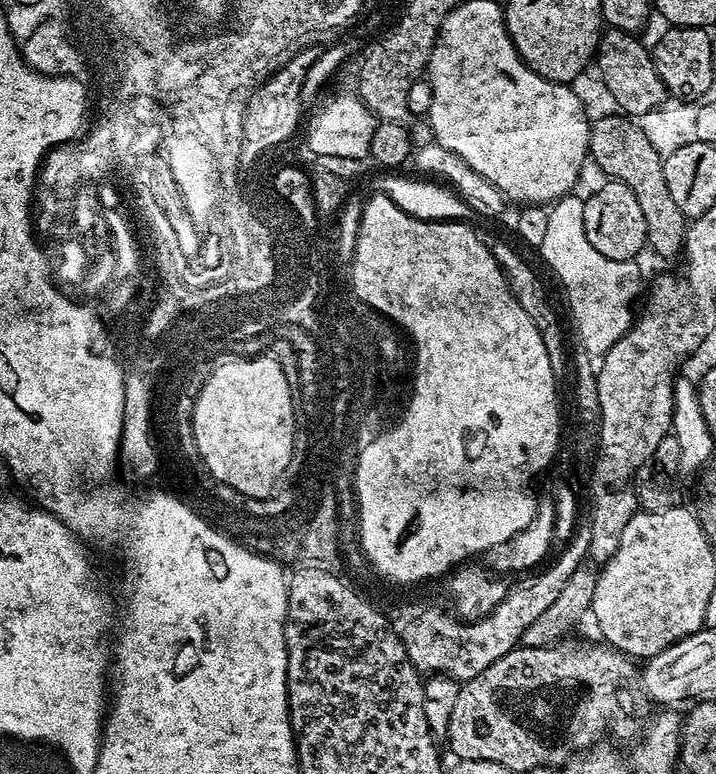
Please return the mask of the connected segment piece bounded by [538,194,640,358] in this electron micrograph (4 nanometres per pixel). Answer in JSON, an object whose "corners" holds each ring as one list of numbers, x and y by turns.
{"corners":[[576,194,566,195,548,208,546,235,542,237,538,255,556,271,568,291,572,320,585,350,595,358,603,357,634,322,632,299,640,288,639,263,606,258,606,254,598,254,590,246,584,229,584,200]]}

